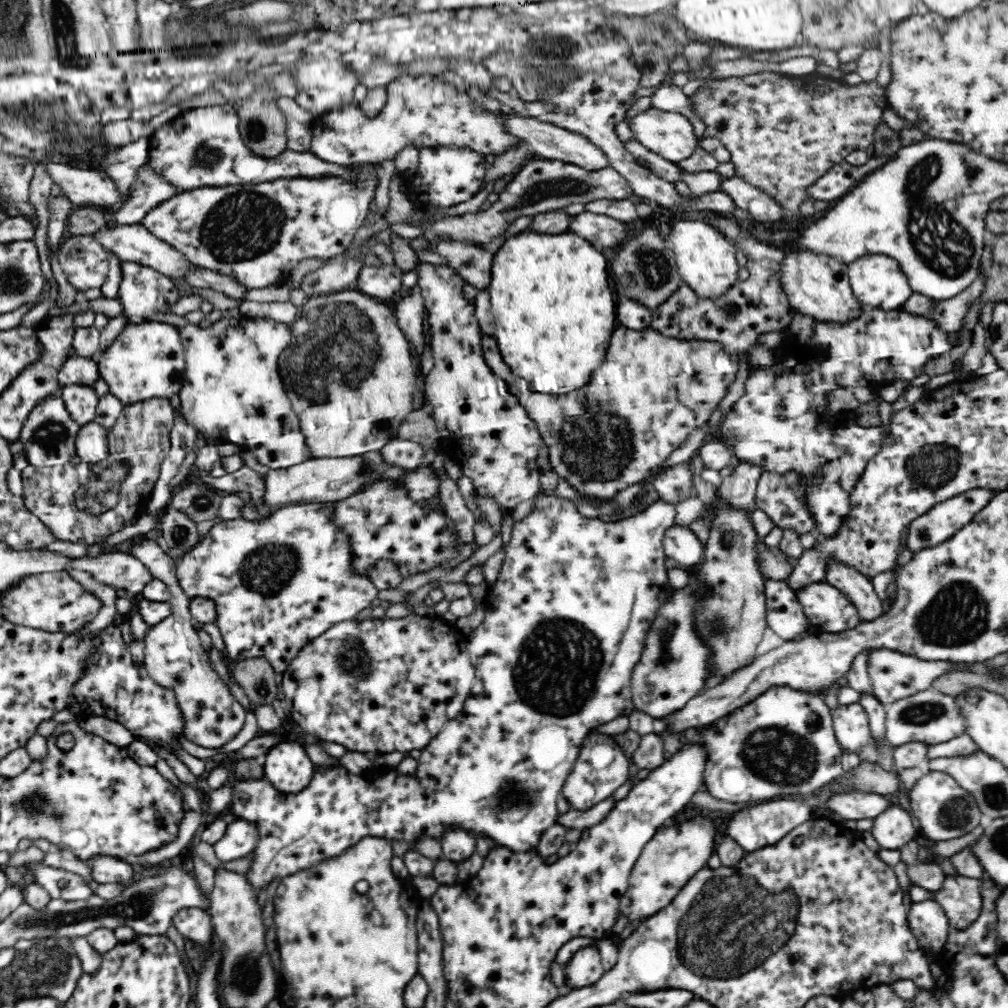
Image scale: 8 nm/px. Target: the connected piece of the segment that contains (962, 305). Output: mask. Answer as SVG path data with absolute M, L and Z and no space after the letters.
M987 247L985 254L982 256L981 262L980 277L971 288L965 289L958 296L947 300L934 299L932 308L925 316L930 322L933 322L935 328L945 334L945 339L950 346L960 346L962 330L966 326L966 316L968 316L971 307L982 294L982 290L984 290L983 276L986 276L986 270L994 262L992 251L990 251L989 247Z

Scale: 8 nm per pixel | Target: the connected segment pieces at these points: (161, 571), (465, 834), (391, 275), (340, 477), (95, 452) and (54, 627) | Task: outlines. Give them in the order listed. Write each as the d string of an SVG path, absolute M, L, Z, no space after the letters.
M148 539L134 541L130 553L146 565L154 578L164 581L171 594L172 614L155 624L143 638L145 644L143 663L148 669L148 674L160 686L173 690L178 709L184 717L182 726L184 738L200 748L221 749L234 740L243 729L248 712L236 699L228 687L228 682L215 667L212 667L212 660L197 635L198 630L191 625L189 597L179 587L172 557L162 551L156 541Z
M462 825L446 829L441 837L439 842L442 844L442 854L446 859L457 863L476 851L476 835Z
M364 265L357 278L356 290L378 300L390 300L403 287L402 274L398 267L384 265L374 268Z
M377 450L358 456L324 458L314 457L288 468L269 470L265 476L266 494L264 500L270 510L306 502L337 502L346 499L350 492L358 492L358 488L370 478L384 472L388 466L383 462Z
M94 421L78 429L74 444L75 454L87 463L96 464L109 455L107 429Z
M64 570L31 574L23 577L18 584L2 596L2 615L11 623L21 624L46 632L70 633L100 612L100 600L86 591Z

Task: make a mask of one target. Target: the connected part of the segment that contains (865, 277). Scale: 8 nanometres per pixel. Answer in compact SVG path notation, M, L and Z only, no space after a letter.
M872 254L867 255L854 262L847 264L847 275L849 276L850 289L854 299L860 305L868 305L884 311L903 310L904 304L913 294L907 277L902 274L899 265L894 264L890 256Z

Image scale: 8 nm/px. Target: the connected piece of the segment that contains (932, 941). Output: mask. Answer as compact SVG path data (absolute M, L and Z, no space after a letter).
M934 900L912 903L908 909L908 923L920 946L932 948L935 956L944 946L950 929L949 918Z

